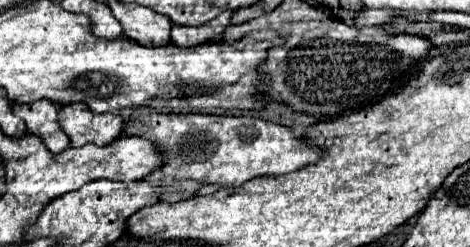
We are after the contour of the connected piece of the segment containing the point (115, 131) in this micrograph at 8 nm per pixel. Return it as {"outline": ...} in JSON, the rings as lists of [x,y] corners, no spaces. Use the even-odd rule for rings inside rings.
{"outline":[[[86,104],[60,106],[58,120],[70,138],[70,146],[84,146],[88,142],[106,146],[112,144],[124,130],[120,114],[92,114]]]}

